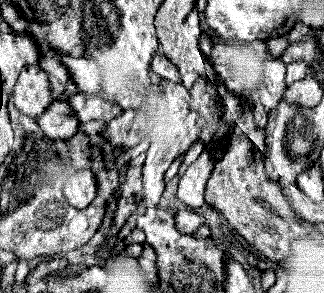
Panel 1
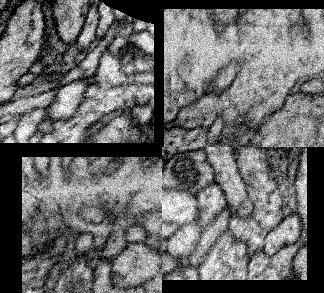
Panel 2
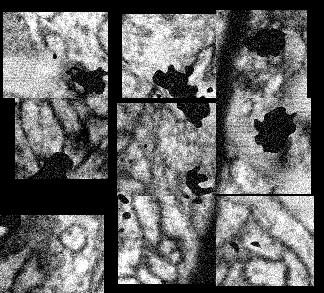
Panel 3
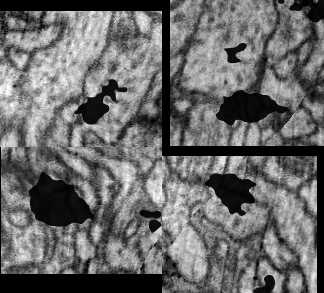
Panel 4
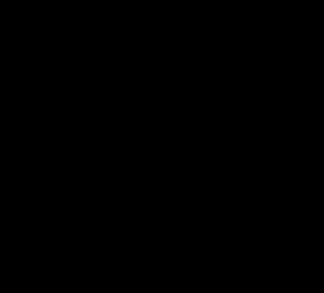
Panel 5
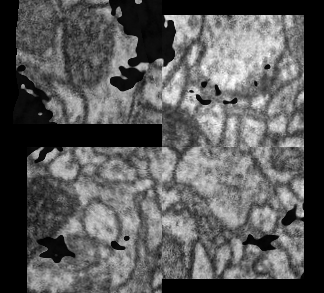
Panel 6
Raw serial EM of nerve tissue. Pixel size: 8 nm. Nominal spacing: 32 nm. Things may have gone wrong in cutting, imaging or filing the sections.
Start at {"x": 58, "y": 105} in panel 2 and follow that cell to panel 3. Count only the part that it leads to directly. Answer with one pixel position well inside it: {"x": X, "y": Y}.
{"x": 164, "y": 269}

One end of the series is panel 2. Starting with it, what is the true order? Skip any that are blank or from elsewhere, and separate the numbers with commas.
2, 4, 3, 1, 6

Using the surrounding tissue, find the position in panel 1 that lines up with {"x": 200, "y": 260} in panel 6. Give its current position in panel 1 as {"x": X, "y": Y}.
{"x": 240, "y": 284}

